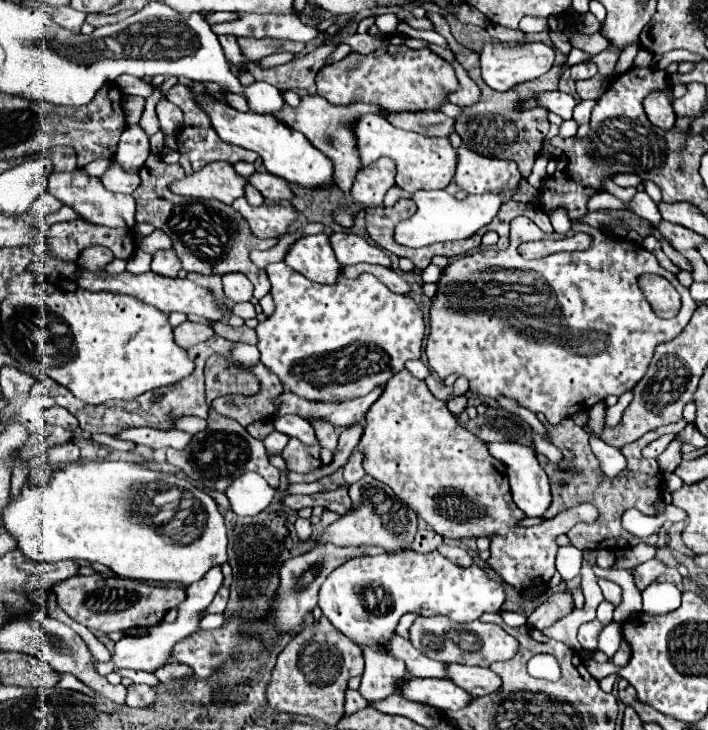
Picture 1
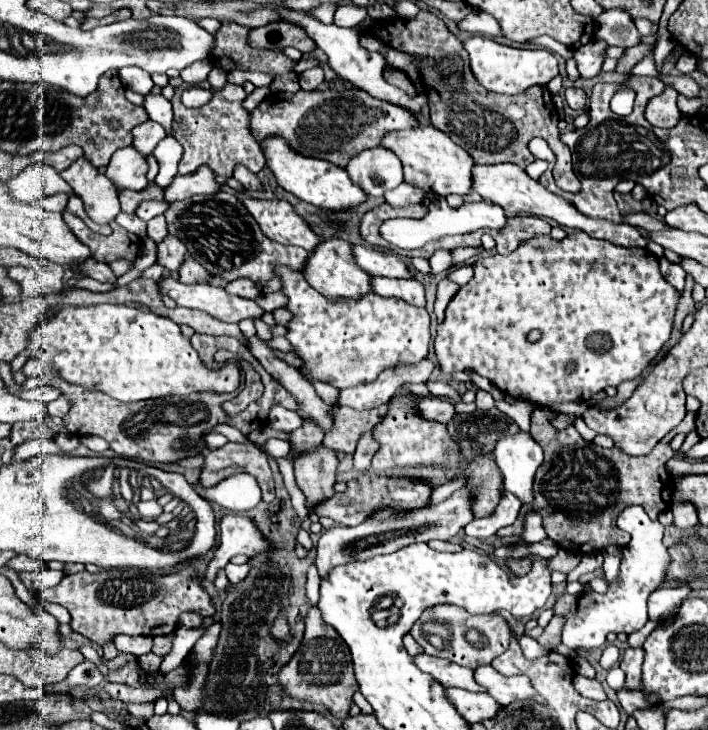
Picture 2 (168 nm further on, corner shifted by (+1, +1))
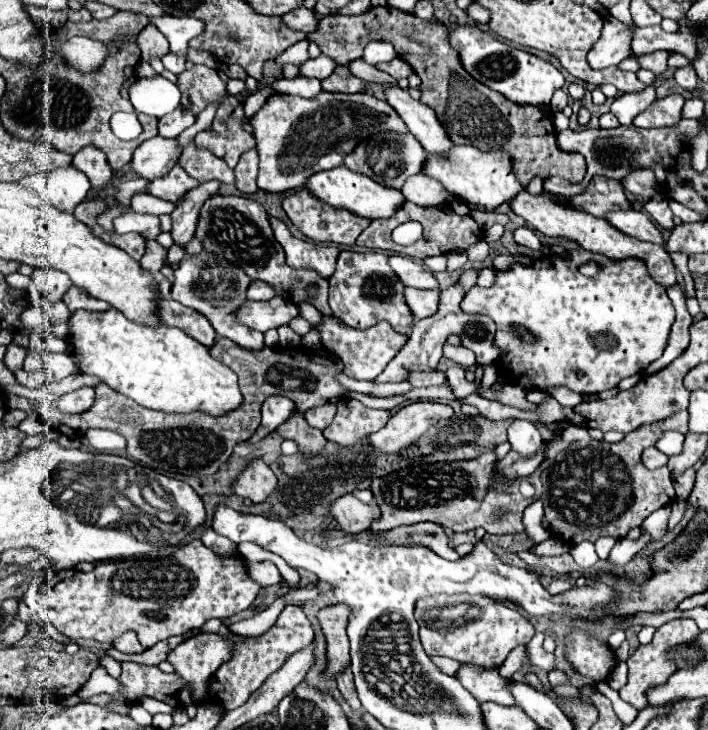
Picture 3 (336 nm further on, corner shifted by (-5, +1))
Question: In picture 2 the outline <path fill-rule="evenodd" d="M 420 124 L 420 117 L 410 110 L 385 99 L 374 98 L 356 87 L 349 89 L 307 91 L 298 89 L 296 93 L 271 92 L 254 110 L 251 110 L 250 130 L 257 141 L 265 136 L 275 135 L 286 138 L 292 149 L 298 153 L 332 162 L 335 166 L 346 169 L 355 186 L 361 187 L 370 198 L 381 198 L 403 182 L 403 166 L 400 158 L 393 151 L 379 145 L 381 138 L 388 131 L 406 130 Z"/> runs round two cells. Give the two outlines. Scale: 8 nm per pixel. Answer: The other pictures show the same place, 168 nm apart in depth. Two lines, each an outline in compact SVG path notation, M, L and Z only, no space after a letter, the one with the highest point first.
M356 87L349 89L271 92L251 110L250 130L257 141L265 136L286 138L298 153L332 162L345 169L350 159L369 148L377 148L388 131L406 130L420 124L420 117L385 99L374 98Z
M382 145L362 150L345 166L355 186L361 187L370 198L381 198L403 182L403 166L393 151Z

